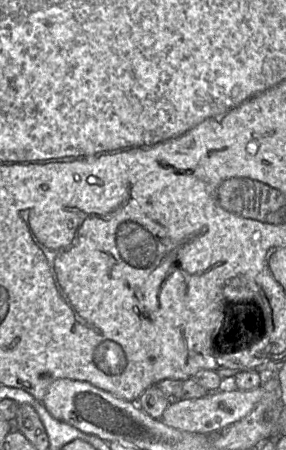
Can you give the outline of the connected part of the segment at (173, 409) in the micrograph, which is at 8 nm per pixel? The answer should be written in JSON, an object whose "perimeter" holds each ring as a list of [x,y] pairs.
{"perimeter":[[[262,385],[252,390],[221,391],[209,393],[208,395],[196,399],[171,400],[163,413],[162,421],[175,429],[210,434],[233,424],[245,416],[257,405],[265,393]]]}

